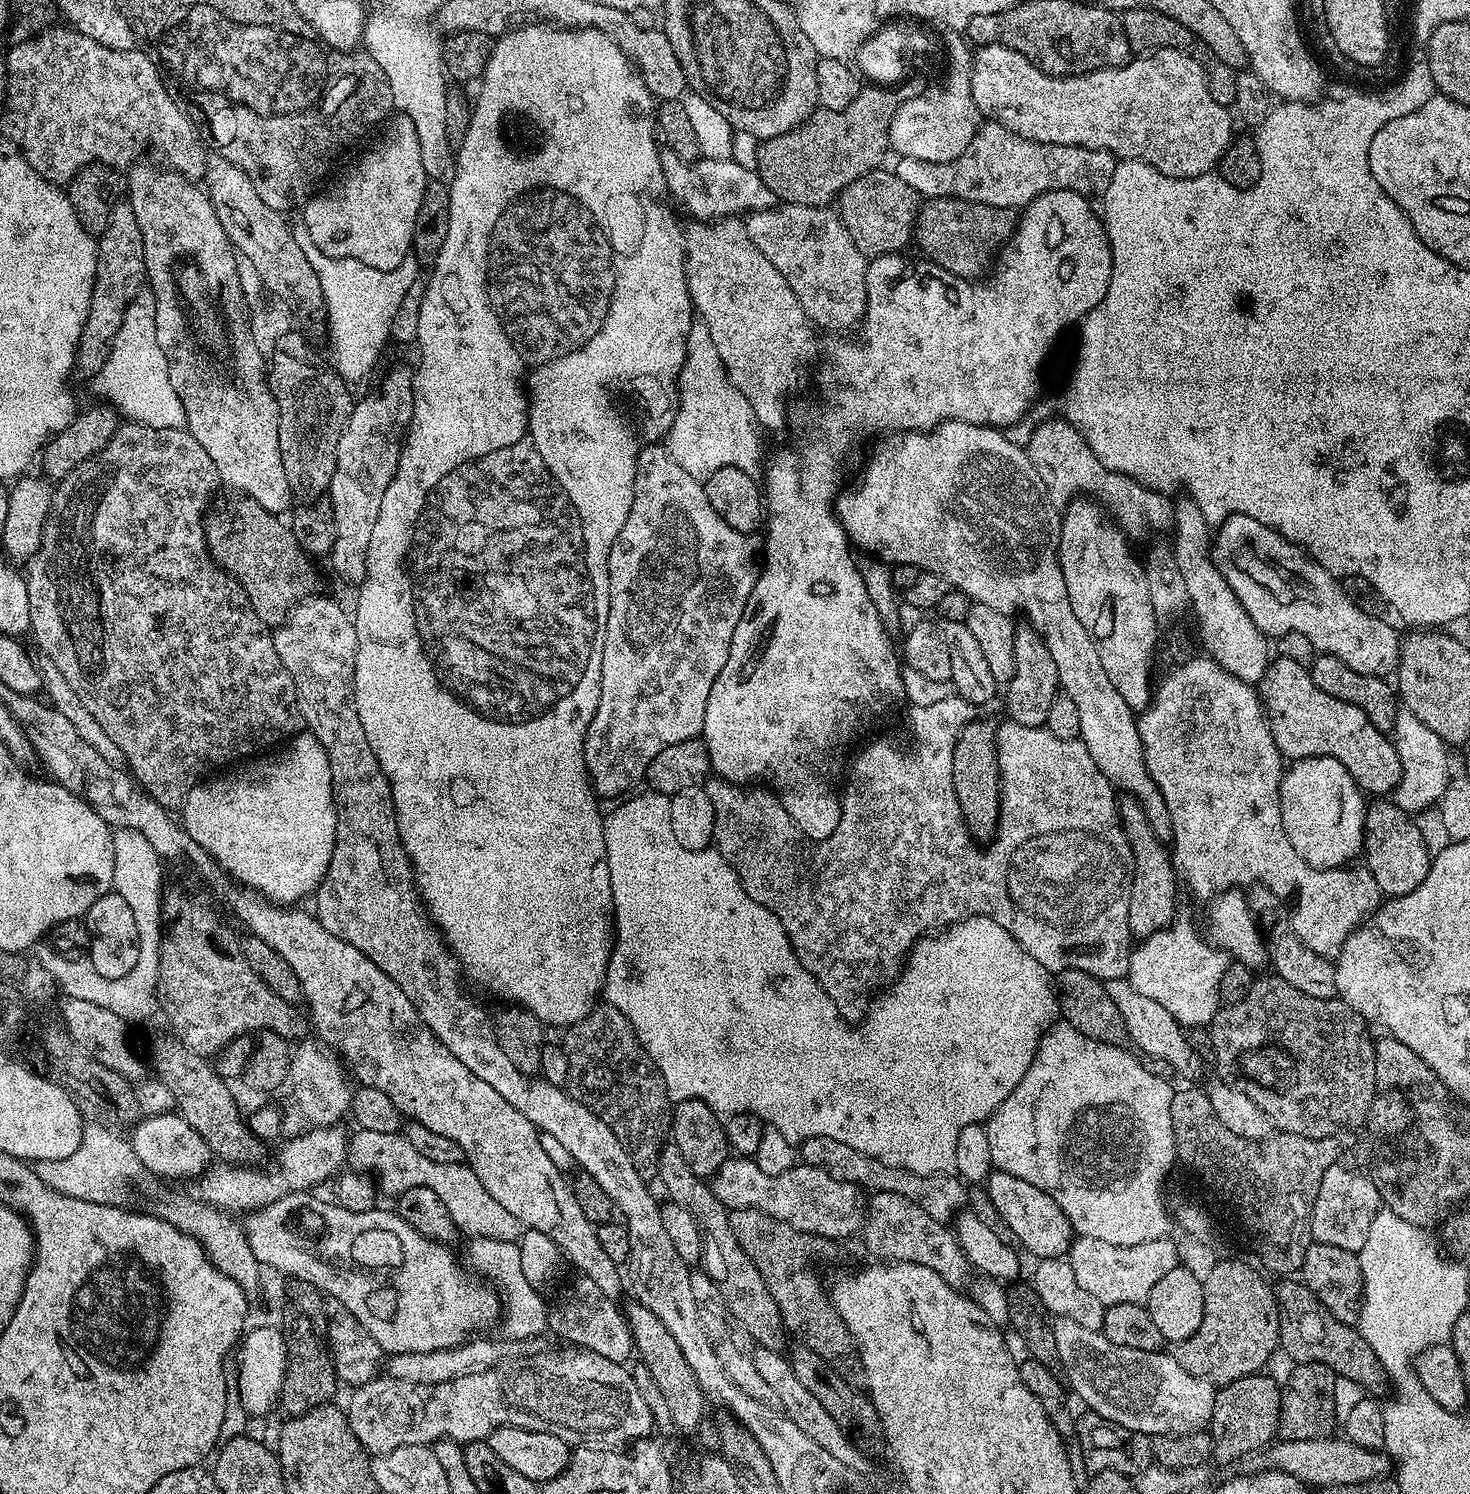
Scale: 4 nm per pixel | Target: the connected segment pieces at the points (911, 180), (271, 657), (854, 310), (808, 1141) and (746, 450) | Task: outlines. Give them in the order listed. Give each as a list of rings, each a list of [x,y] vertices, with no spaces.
[[[984,122],[976,129],[970,146],[966,146],[962,155],[950,162],[941,164],[922,162],[918,158],[909,156],[901,156],[895,162],[896,175],[900,176],[902,182],[906,182],[906,186],[910,186],[910,190],[914,190],[921,198],[949,196],[959,200],[969,200],[975,204],[992,204],[995,208],[1023,210],[1034,198],[1054,190],[1070,190],[1089,198],[1099,197],[1106,190],[1106,186],[1110,186],[1110,178],[1114,174],[1118,160],[1106,150],[1034,142],[1006,130],[1006,126],[995,122]]]
[[[135,422],[121,423],[114,438],[106,442],[101,452],[82,462],[66,479],[55,485],[40,545],[36,553],[26,561],[32,623],[30,636],[36,639],[36,644],[45,652],[43,655],[46,659],[58,666],[62,678],[66,678],[66,683],[74,689],[74,694],[78,694],[82,706],[90,710],[90,715],[97,720],[98,726],[110,734],[114,746],[122,750],[137,785],[169,810],[179,809],[190,790],[194,790],[209,774],[225,766],[235,765],[245,758],[255,757],[287,741],[297,731],[296,724],[298,725],[296,683],[294,678],[290,678],[282,658],[278,658],[276,648],[272,645],[273,633],[258,618],[258,614],[254,614],[235,579],[212,559],[208,553],[208,543],[204,541],[202,517],[210,508],[208,495],[216,487],[221,487],[221,484],[210,454],[206,454],[206,450],[202,450],[202,446],[198,446],[198,442],[184,428],[155,428]]]
[[[781,203],[747,213],[744,225],[754,246],[790,282],[790,290],[817,329],[844,332],[863,321],[868,305],[868,260],[831,207]]]
[[[806,1138],[798,1145],[798,1156],[803,1163],[815,1168],[825,1168],[831,1176],[837,1176],[839,1180],[849,1180],[869,1193],[902,1194],[910,1198],[914,1206],[922,1206],[922,1210],[926,1210],[926,1214],[930,1214],[930,1218],[935,1220],[951,1221],[966,1204],[965,1185],[955,1175],[915,1176],[905,1168],[888,1168],[878,1162],[878,1158],[870,1158],[854,1150],[854,1146],[846,1146],[846,1142],[837,1142],[834,1138]]]
[[[699,318],[693,319],[688,331],[688,349],[678,383],[680,405],[666,437],[666,447],[674,462],[701,482],[708,480],[714,470],[722,470],[722,466],[738,466],[738,470],[759,477],[765,456],[760,449],[756,413],[750,402],[746,402],[746,394],[730,382],[726,366],[714,346],[714,337],[710,335],[710,326]]]

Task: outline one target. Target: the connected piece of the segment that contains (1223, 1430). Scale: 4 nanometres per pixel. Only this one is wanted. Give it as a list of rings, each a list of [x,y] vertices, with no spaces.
[[[1265,1374],[1238,1378],[1238,1382],[1221,1384],[1216,1388],[1214,1398],[1214,1410],[1210,1421],[1210,1433],[1213,1440],[1212,1455],[1215,1463],[1232,1464],[1269,1447],[1277,1439],[1280,1427],[1280,1393],[1282,1391],[1279,1383],[1275,1384],[1270,1377]]]

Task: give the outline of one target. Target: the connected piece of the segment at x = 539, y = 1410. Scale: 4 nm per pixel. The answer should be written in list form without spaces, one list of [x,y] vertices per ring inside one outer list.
[[[583,1350],[573,1351],[573,1356],[563,1356],[560,1352],[540,1352],[537,1356],[531,1354],[525,1355],[523,1359],[509,1358],[503,1364],[496,1365],[495,1368],[487,1368],[474,1374],[466,1374],[462,1378],[454,1378],[450,1382],[438,1382],[437,1384],[419,1384],[418,1382],[406,1382],[405,1380],[393,1380],[391,1378],[377,1378],[368,1384],[359,1385],[352,1396],[352,1401],[346,1404],[348,1414],[348,1425],[354,1430],[358,1442],[373,1457],[385,1456],[394,1451],[395,1448],[401,1448],[403,1444],[423,1444],[431,1446],[437,1440],[457,1440],[458,1443],[466,1445],[472,1440],[487,1441],[488,1435],[495,1428],[502,1426],[514,1426],[522,1430],[534,1430],[535,1432],[545,1432],[554,1434],[562,1438],[570,1446],[587,1446],[590,1448],[614,1448],[631,1445],[637,1440],[643,1440],[653,1431],[654,1425],[649,1406],[646,1406],[645,1399],[638,1394],[638,1388],[635,1385],[631,1371],[623,1364],[610,1362],[610,1358],[602,1358],[593,1352]]]

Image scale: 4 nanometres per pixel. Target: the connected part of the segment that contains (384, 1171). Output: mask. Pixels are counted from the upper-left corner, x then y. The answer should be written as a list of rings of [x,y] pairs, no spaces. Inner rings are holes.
[[[356,1130],[353,1133],[350,1136],[347,1167],[353,1172],[374,1174],[375,1183],[383,1195],[385,1192],[391,1198],[398,1198],[406,1190],[414,1190],[414,1186],[426,1186],[426,1190],[434,1190],[434,1194],[442,1198],[442,1206],[450,1210],[450,1218],[454,1218],[461,1233],[469,1232],[467,1235],[472,1238],[498,1238],[498,1242],[521,1239],[522,1226],[518,1218],[514,1218],[510,1210],[505,1210],[491,1196],[490,1190],[482,1186],[478,1174],[474,1174],[467,1163],[430,1162],[430,1158],[418,1154],[418,1150],[410,1146],[403,1134],[377,1134],[375,1130]]]

